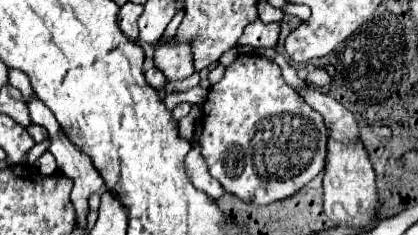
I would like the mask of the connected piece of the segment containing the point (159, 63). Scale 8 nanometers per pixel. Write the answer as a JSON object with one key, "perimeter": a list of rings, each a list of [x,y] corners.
{"perimeter":[[[176,37],[168,41],[158,41],[154,49],[154,67],[168,77],[168,81],[186,79],[194,73],[192,69],[192,49],[188,43],[176,41]]]}

